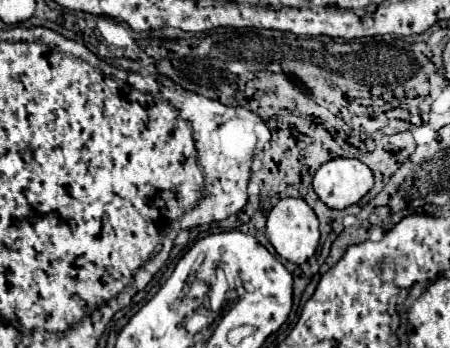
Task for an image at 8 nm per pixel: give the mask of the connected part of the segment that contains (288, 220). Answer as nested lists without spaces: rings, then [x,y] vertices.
[[[291,197],[281,199],[267,217],[267,239],[271,241],[271,245],[283,259],[287,259],[295,265],[303,265],[317,251],[319,221],[317,221],[313,209],[303,199],[291,199]]]

